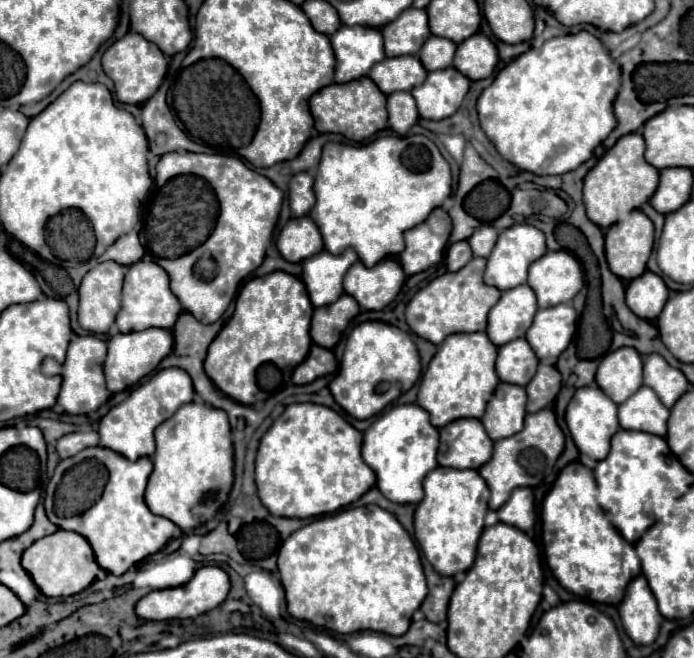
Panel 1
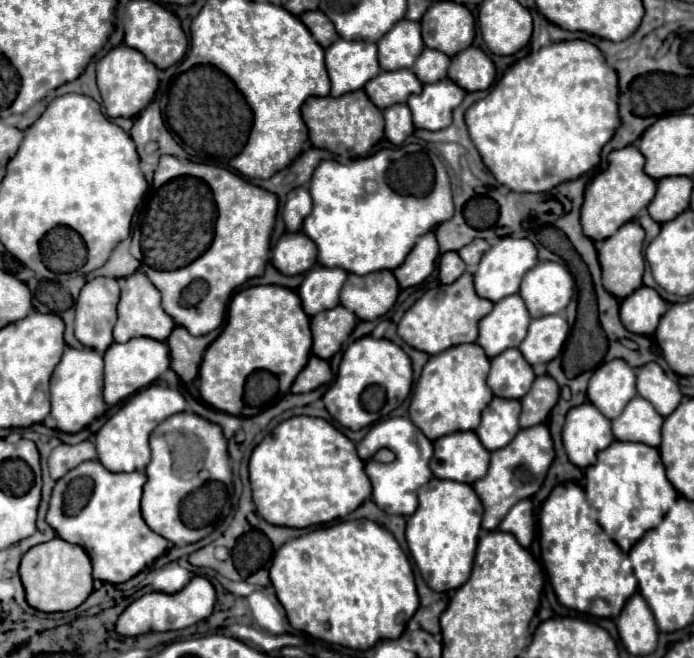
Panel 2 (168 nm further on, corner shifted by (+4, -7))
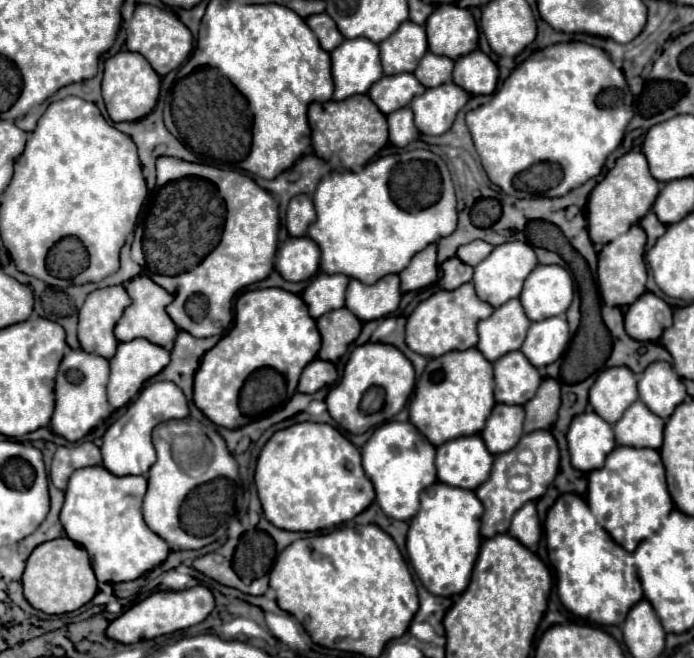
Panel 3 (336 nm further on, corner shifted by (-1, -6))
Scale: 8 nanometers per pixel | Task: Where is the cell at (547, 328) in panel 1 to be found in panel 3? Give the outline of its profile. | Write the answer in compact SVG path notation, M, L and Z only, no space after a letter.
M564 317L544 319L542 323L530 325L520 351L526 355L526 359L530 359L530 363L534 363L534 367L542 369L562 357L568 339L570 333Z

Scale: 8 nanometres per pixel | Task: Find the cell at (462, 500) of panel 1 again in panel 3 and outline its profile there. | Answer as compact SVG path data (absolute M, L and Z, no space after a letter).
M440 481L422 491L420 511L410 521L406 553L418 579L432 595L452 597L466 591L482 543L480 517L482 503L478 503L474 491L462 491Z

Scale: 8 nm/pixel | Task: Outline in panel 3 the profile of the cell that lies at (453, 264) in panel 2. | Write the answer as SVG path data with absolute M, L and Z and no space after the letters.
M458 257L442 263L442 287L446 291L454 291L468 281L472 281L472 267L470 265L462 263Z

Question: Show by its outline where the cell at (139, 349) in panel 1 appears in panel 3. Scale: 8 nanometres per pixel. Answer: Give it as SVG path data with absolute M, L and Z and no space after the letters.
M132 339L130 343L120 343L116 355L110 359L110 383L108 383L108 401L112 407L124 407L132 397L138 395L142 385L160 373L170 363L170 353L164 347L154 347L146 339Z

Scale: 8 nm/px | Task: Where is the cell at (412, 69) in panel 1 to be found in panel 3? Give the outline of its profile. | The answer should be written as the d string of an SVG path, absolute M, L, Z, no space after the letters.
M402 73L382 77L378 83L374 83L374 87L370 87L368 95L378 105L378 109L388 115L402 107L408 107L410 99L422 95L422 91L426 91L426 87L422 87L422 83L418 83L412 73Z

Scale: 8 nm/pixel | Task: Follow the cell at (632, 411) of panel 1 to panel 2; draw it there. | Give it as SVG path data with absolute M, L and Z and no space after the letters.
M635 396L625 410L613 418L613 434L617 440L643 442L649 446L661 444L661 424L663 416L655 412L649 400Z

